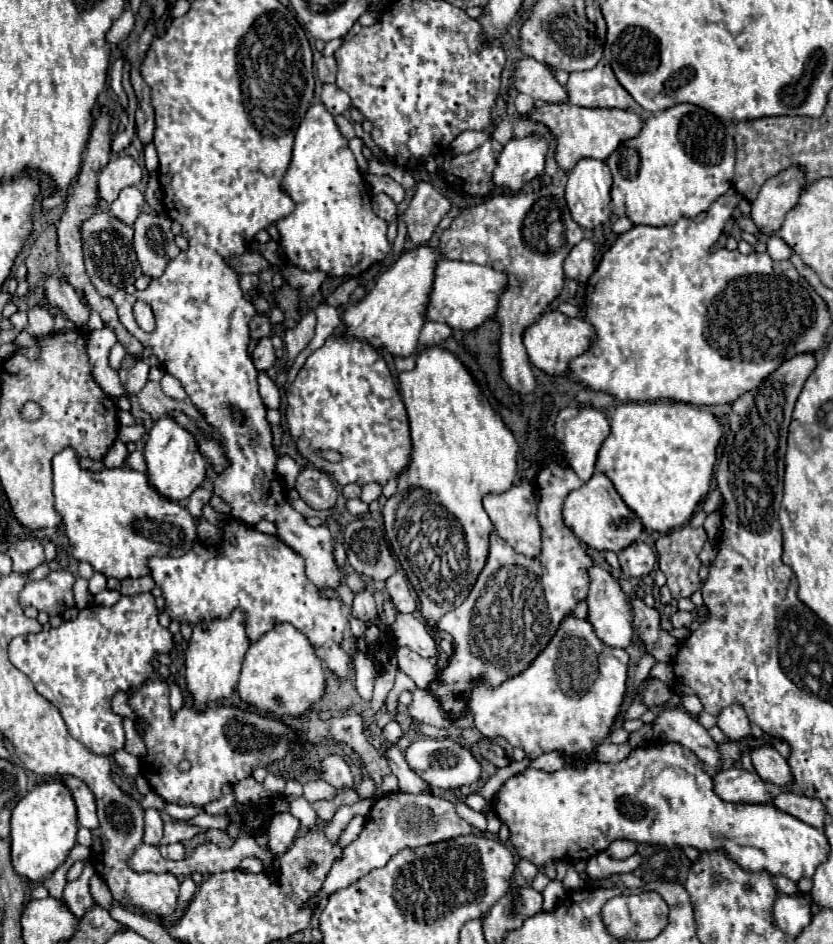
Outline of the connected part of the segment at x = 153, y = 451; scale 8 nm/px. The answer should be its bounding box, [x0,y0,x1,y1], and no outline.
[143,418,207,502]

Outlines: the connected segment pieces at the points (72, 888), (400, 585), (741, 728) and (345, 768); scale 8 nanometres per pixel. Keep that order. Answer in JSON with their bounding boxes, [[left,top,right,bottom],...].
[[63,864,95,918],[385,570,417,612],[717,704,751,740],[319,754,353,788]]

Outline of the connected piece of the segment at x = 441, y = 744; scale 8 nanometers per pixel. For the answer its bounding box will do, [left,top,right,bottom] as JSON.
[403,738,481,790]

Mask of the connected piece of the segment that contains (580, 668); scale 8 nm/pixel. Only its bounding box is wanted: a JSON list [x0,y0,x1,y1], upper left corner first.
[469,614,629,766]

